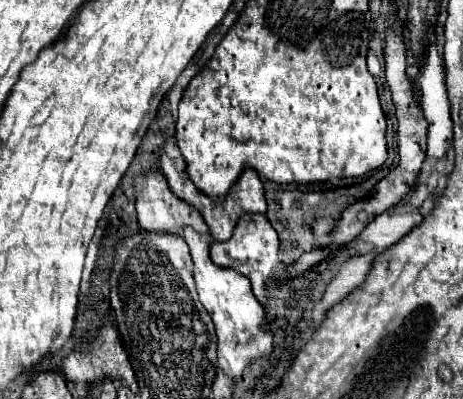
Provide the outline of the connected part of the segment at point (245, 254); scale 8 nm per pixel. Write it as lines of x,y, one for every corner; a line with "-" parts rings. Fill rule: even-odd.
243,215
229,241
211,245
211,261
223,269
235,269
241,275
245,275
253,285
253,293
257,301
265,307
269,303
267,285
269,285
271,273
279,265
277,253
279,253
279,237
265,215

